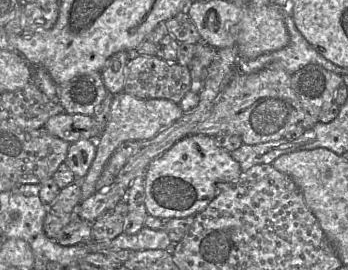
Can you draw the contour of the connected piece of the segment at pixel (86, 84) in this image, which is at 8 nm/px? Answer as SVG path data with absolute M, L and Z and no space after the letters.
M96 71L59 85L56 100L63 106L66 114L92 116L108 94L101 71Z

